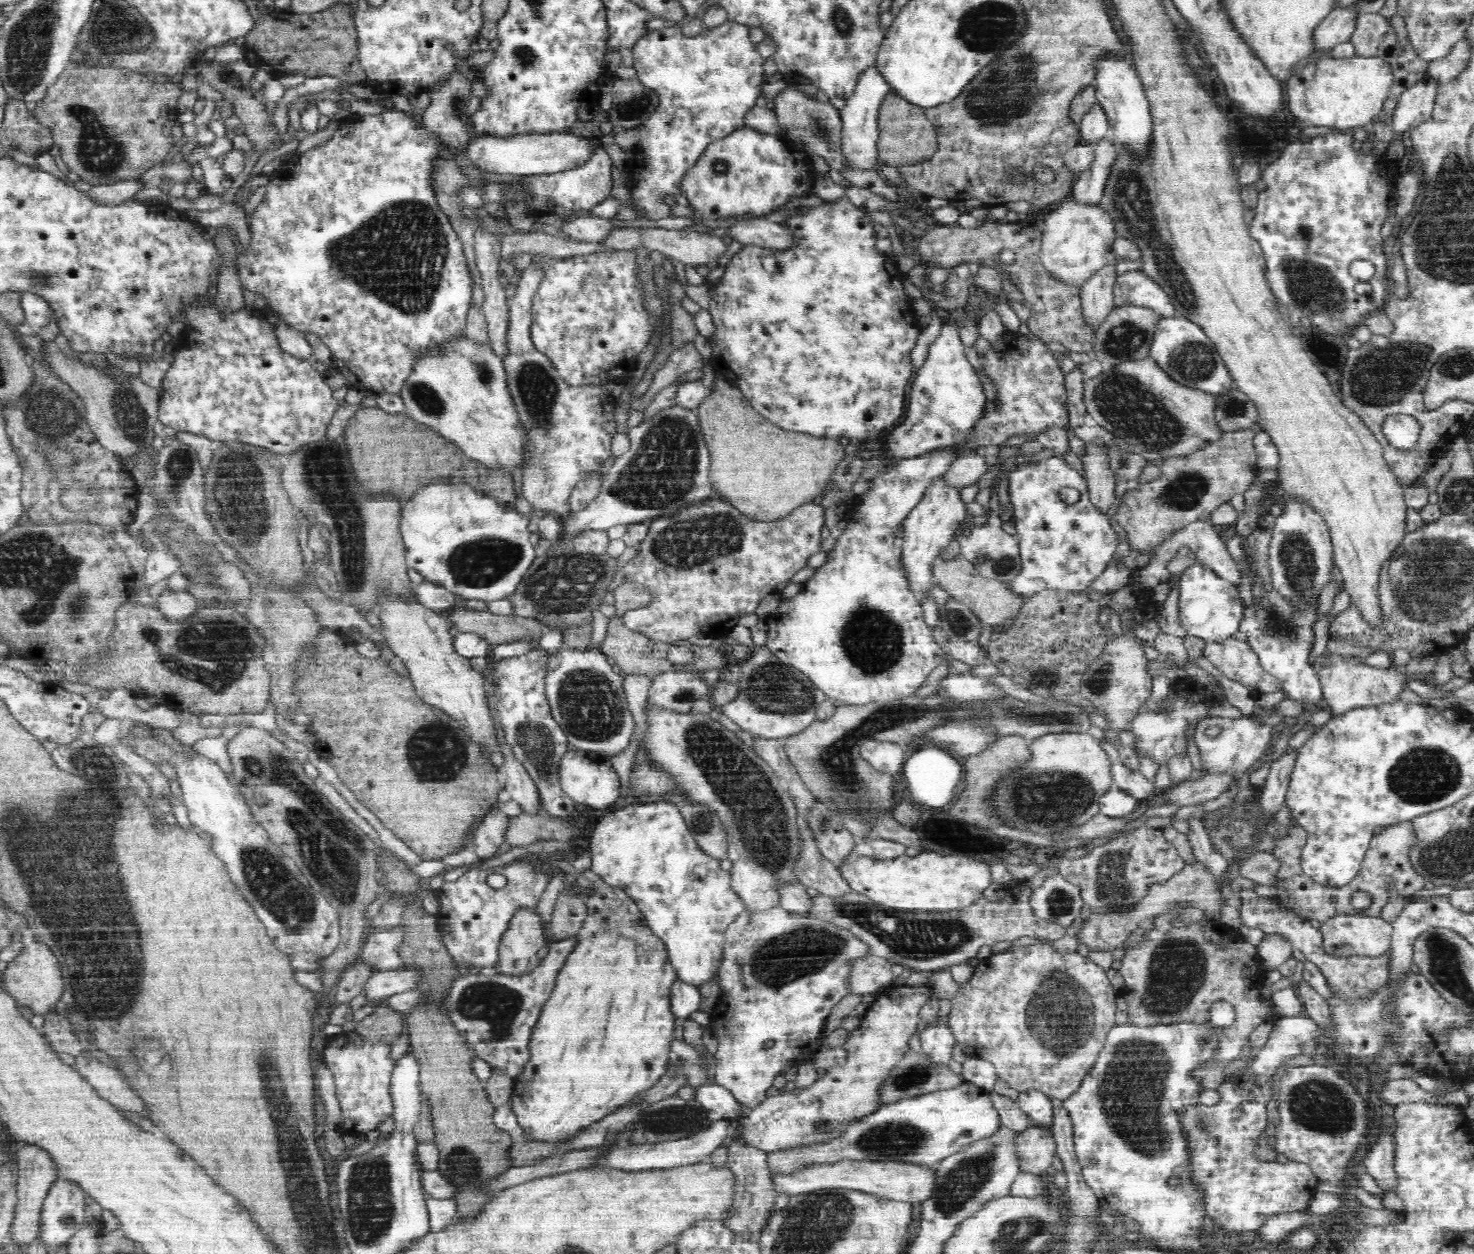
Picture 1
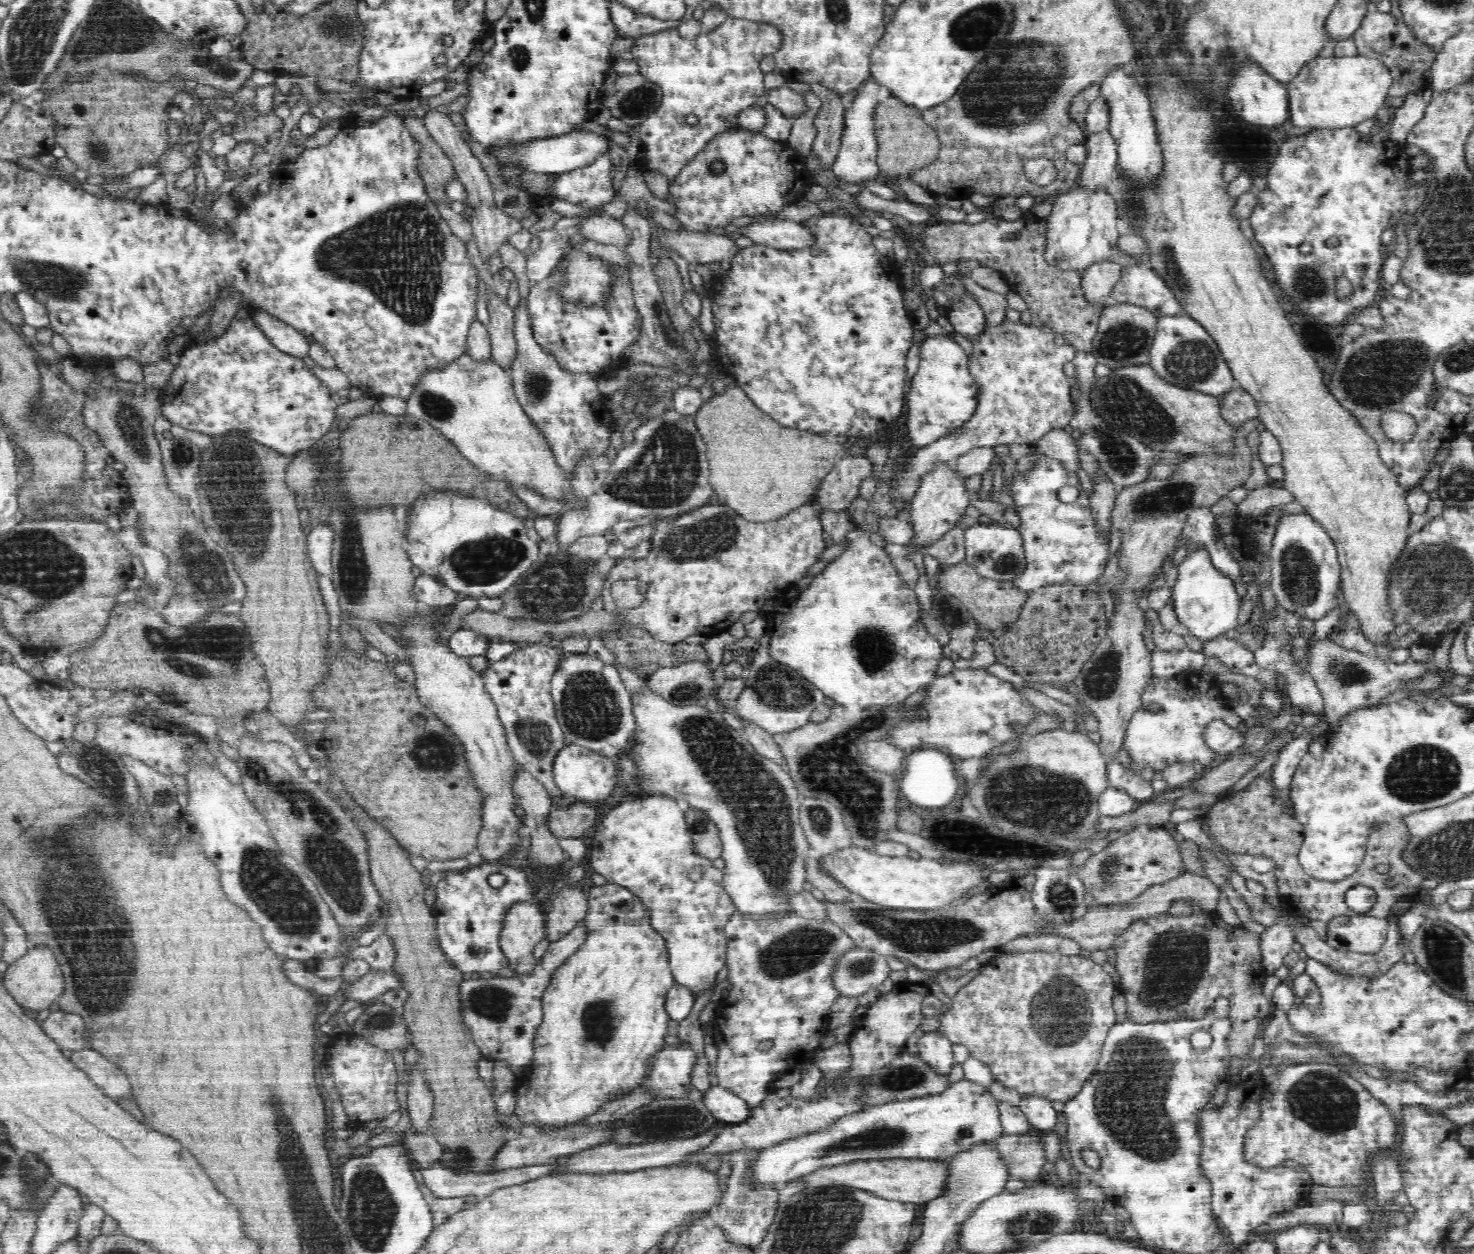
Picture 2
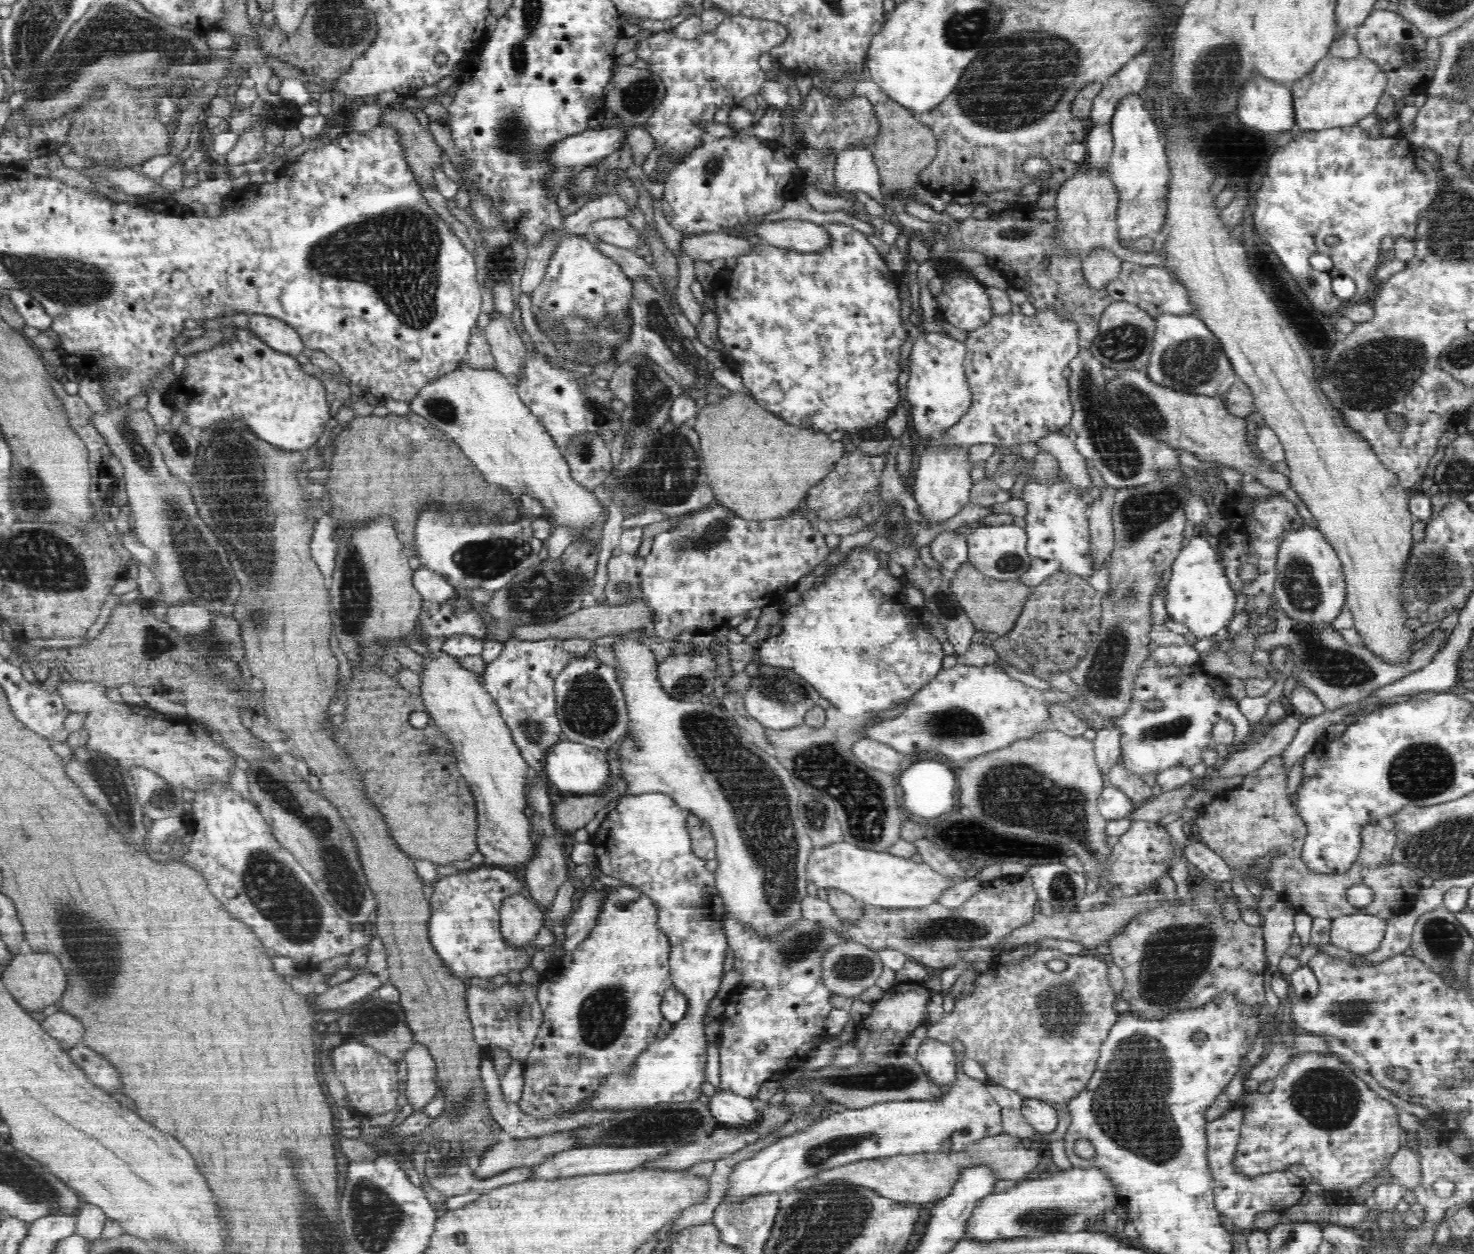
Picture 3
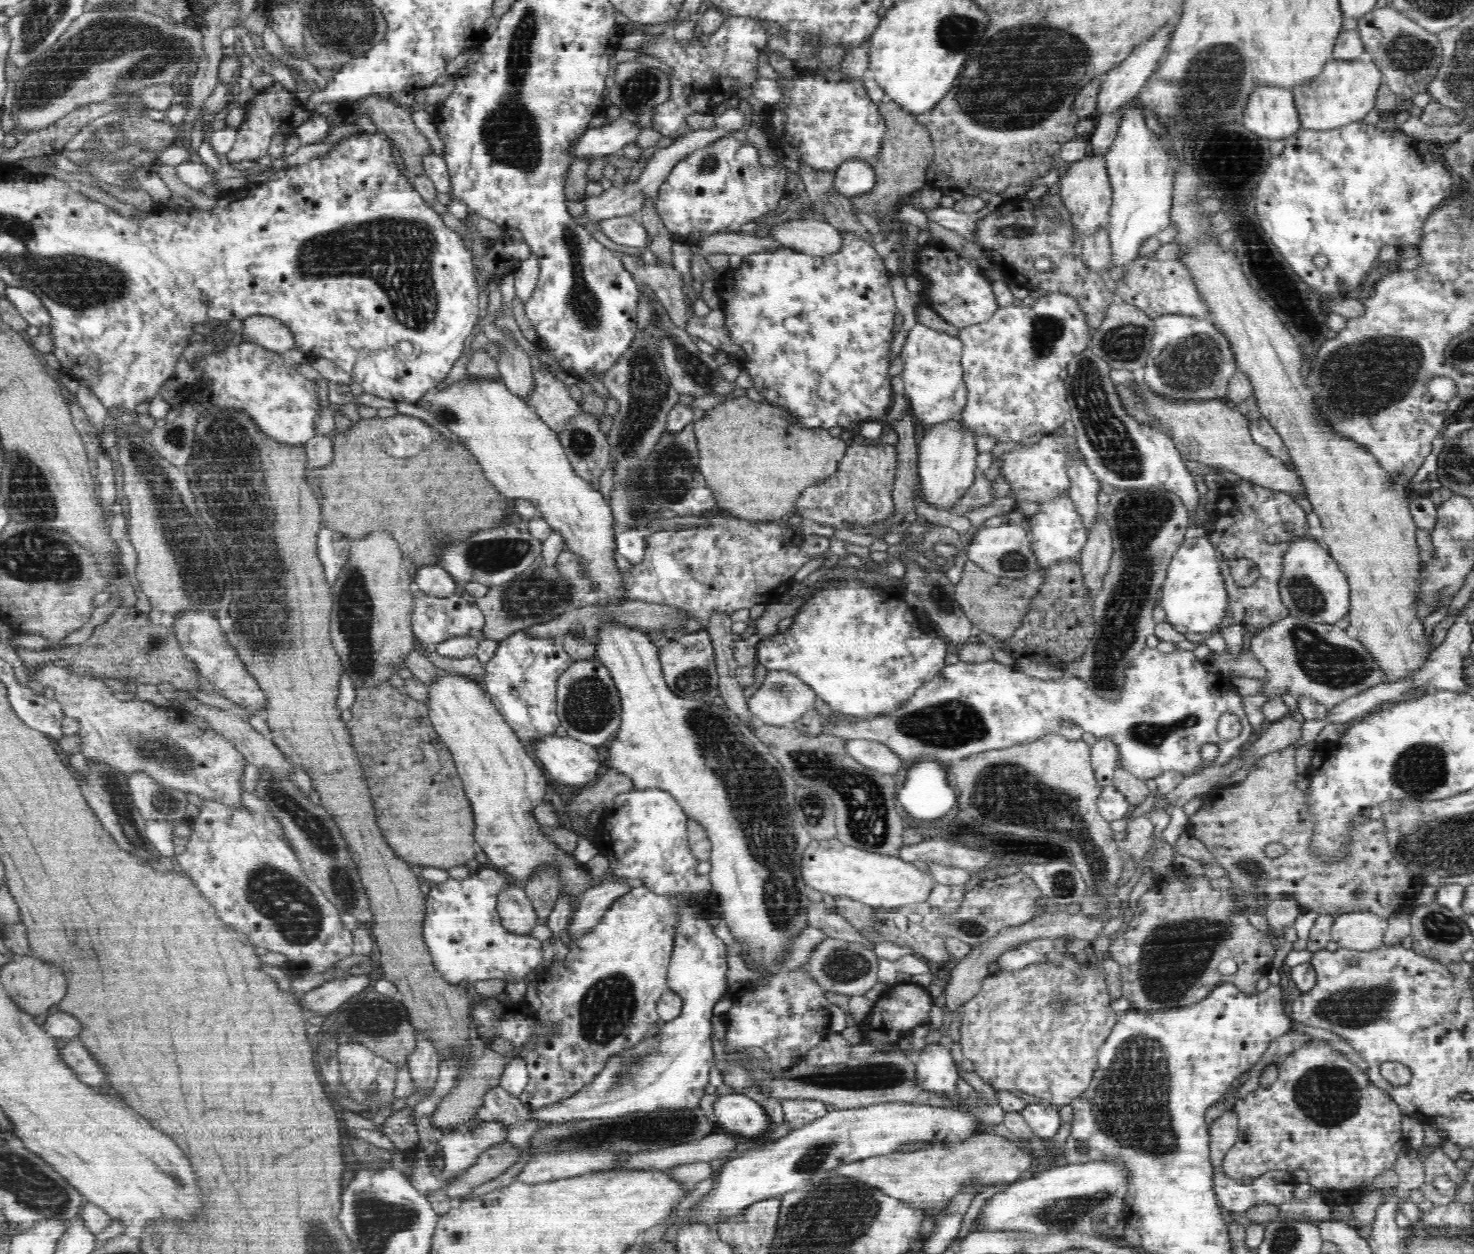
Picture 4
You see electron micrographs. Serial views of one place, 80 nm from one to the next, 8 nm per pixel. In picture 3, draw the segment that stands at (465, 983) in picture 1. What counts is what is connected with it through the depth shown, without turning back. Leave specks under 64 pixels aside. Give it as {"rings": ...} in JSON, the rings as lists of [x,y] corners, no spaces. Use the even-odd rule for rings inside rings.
{"rings":[[[608,886],[603,887],[599,891],[593,890],[586,893],[578,903],[578,908],[571,912],[571,916],[566,924],[564,942],[561,944],[559,956],[554,955],[549,964],[568,952],[572,952],[582,940],[584,940],[597,921],[597,914],[601,909],[603,898],[605,897],[605,890]],[[467,983],[467,1011],[473,1028],[473,1037],[486,1056],[493,1056],[494,1048],[505,1050],[511,1059],[525,1062],[540,1025],[542,1024],[542,1007],[538,1003],[537,986],[506,983],[503,986],[482,988]]]}

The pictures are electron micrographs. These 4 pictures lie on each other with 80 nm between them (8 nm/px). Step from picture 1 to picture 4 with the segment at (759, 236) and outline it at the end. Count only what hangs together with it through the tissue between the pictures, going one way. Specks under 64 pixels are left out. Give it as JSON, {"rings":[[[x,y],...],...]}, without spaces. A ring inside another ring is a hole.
{"rings":[[[790,217],[783,224],[775,225],[770,237],[782,242],[784,250],[797,251],[810,256],[834,256],[843,251],[845,238],[840,230],[826,221],[812,218]]]}

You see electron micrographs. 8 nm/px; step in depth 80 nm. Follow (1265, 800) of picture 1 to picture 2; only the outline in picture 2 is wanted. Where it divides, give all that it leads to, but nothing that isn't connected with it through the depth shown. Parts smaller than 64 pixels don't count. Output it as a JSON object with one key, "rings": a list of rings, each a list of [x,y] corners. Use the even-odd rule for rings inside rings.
{"rings":[[[1303,735],[1290,741],[1277,754],[1273,764],[1273,778],[1278,790],[1286,790],[1291,786],[1293,776],[1298,769],[1297,764],[1309,753],[1312,742],[1315,742],[1313,736]]]}

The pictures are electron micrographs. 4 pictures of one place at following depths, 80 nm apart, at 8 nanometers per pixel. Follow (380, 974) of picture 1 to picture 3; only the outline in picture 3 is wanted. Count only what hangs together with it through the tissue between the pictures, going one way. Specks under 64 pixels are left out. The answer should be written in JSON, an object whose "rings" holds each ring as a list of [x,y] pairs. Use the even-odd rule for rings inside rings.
{"rings":[[[361,973],[353,977],[350,981],[338,984],[328,991],[318,994],[314,999],[317,1013],[320,1009],[336,1010],[345,1009],[350,1004],[362,1000],[369,995],[376,994],[383,986],[380,978],[373,973]]]}

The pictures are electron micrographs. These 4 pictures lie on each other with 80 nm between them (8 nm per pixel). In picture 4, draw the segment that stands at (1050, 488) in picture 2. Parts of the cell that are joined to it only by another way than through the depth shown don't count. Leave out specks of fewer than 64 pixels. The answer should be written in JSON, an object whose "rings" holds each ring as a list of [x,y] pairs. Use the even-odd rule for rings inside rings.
{"rings":[[[1066,491],[1060,498],[1048,500],[1041,506],[1038,514],[1030,517],[1030,548],[1035,554],[1034,558],[1039,568],[1050,568],[1059,559],[1072,557],[1074,562],[1080,563],[1082,549],[1087,542],[1087,532],[1082,517],[1076,511],[1076,506],[1070,499],[1069,491]]]}

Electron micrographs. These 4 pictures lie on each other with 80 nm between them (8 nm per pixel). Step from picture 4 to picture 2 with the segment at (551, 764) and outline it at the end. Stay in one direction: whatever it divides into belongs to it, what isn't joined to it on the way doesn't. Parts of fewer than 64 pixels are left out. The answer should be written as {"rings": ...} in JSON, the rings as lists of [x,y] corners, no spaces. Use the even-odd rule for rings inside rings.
{"rings":[[[566,745],[555,754],[552,762],[555,784],[560,791],[574,800],[597,803],[612,796],[616,784],[618,784],[617,769],[614,758],[604,756],[601,753],[583,748],[580,745]]]}

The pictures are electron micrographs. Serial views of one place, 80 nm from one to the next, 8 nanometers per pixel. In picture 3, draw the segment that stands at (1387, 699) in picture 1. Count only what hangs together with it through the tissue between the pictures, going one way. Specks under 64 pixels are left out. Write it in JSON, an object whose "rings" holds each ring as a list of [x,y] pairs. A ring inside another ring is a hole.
{"rings":[[[1282,610],[1277,612],[1273,623],[1274,626],[1268,634],[1262,634],[1258,638],[1256,649],[1262,649],[1266,651],[1266,654],[1272,652],[1276,646],[1286,646],[1288,650],[1294,650],[1298,658],[1296,676],[1298,676],[1298,682],[1304,684],[1300,687],[1306,687],[1306,690],[1312,691],[1322,701],[1325,710],[1338,710],[1358,703],[1358,700],[1372,696],[1382,686],[1392,684],[1416,670],[1422,670],[1432,662],[1444,640],[1444,631],[1442,628],[1437,628],[1423,639],[1424,646],[1410,656],[1408,662],[1392,665],[1374,656],[1374,653],[1366,646],[1360,648],[1360,646],[1346,644],[1342,636],[1333,628],[1316,629],[1309,622],[1290,618]]]}

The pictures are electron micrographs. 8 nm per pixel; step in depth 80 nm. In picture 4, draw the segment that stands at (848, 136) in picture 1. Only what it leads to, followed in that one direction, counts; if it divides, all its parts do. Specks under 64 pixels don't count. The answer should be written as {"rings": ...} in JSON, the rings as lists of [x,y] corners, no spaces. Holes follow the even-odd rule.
{"rings":[[[850,159],[835,170],[834,189],[844,197],[863,195],[875,184],[875,170],[864,159]]]}

